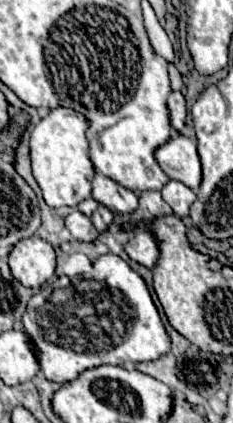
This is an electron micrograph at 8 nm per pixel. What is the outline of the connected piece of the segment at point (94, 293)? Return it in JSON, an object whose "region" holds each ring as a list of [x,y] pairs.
{"region":[[[103,255],[93,263],[93,273],[87,273],[81,277],[83,283],[89,281],[91,285],[87,289],[81,289],[77,297],[79,301],[73,301],[73,305],[67,305],[71,301],[59,301],[55,303],[51,299],[51,289],[41,291],[31,297],[27,305],[27,313],[23,315],[23,327],[25,333],[35,343],[39,365],[43,375],[49,381],[55,383],[69,383],[79,377],[79,373],[99,367],[99,365],[127,365],[127,363],[149,363],[157,361],[171,349],[171,339],[161,323],[161,317],[153,305],[151,293],[145,285],[145,279],[121,257],[117,255]]]}

